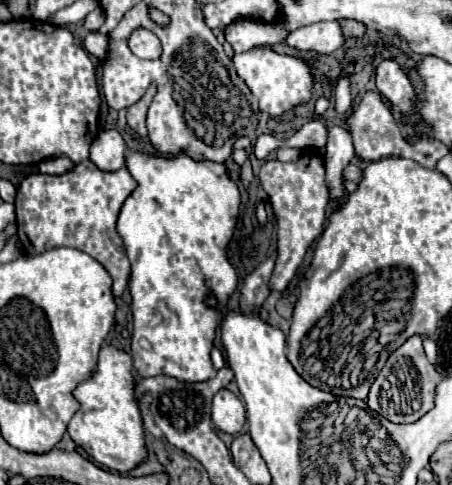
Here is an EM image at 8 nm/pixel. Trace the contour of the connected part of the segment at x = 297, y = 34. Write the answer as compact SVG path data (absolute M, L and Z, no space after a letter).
M318 21L290 31L288 37L284 39L286 45L296 47L298 51L318 51L318 53L334 53L344 45L344 41L346 37L338 21Z

